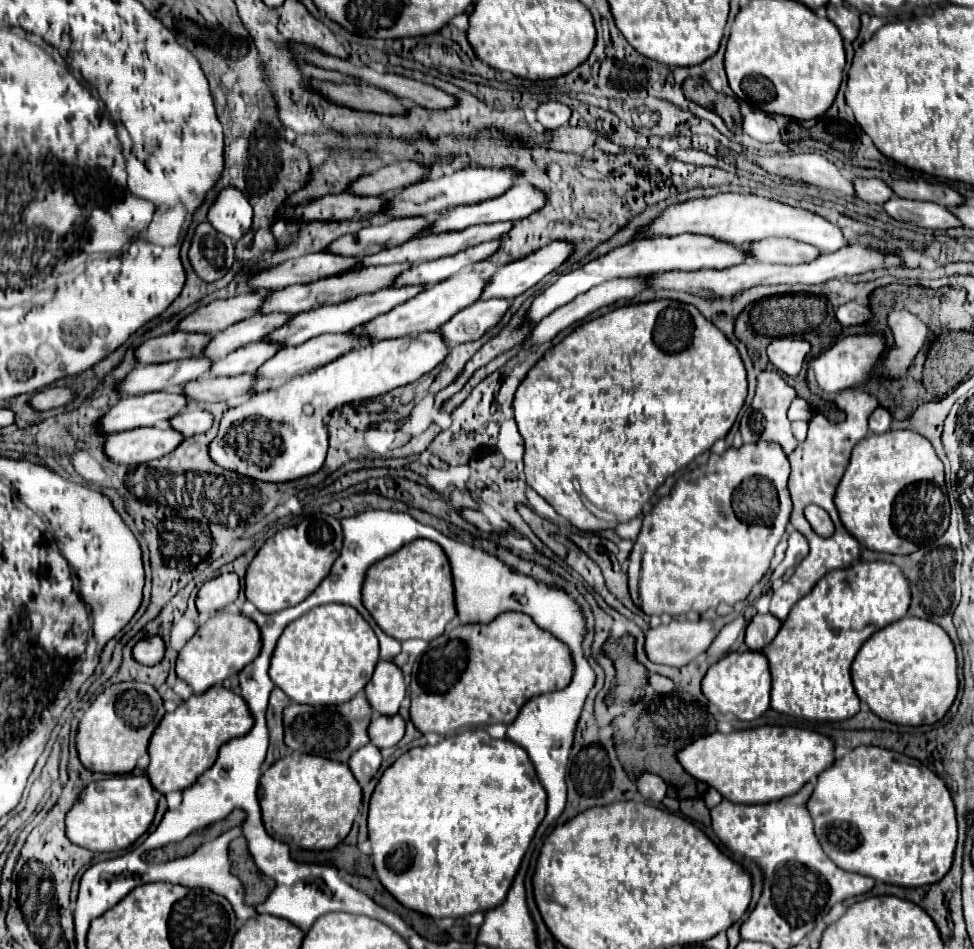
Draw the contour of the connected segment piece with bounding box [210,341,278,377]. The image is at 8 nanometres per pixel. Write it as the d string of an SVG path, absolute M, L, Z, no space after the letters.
M264 341L244 345L236 351L232 351L230 355L226 355L224 359L214 361L210 367L210 375L214 375L214 377L236 377L236 375L252 373L264 361L268 361L268 357L272 357L276 351L278 349L272 349L272 345L264 345Z

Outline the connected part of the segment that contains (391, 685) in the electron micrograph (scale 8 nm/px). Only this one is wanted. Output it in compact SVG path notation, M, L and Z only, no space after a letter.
M378 661L372 679L364 687L368 703L380 715L396 715L402 699L406 697L406 685L402 671L392 661Z

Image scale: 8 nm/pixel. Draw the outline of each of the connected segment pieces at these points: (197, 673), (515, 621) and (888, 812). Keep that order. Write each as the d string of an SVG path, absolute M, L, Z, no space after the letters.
M218 613L210 617L178 651L176 675L186 681L194 693L204 693L212 685L224 681L232 671L240 671L260 653L260 631L256 623L242 613Z
M516 611L498 615L486 625L456 625L428 643L428 649L414 661L410 675L410 721L420 733L450 737L462 731L484 729L491 739L504 739L508 725L518 717L520 707L542 693L564 689L572 679L572 657L568 647L548 631Z
M860 745L842 759L836 759L818 775L818 783L806 803L806 809L812 817L814 835L820 847L840 869L890 885L922 887L940 881L952 865L958 839L956 809L944 781L918 759L882 747Z

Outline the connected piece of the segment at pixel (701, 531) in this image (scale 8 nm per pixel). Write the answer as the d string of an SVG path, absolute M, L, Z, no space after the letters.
M756 441L756 443L748 443L742 447L730 447L726 449L722 455L710 455L710 459L704 465L698 465L696 469L684 473L672 487L672 491L662 497L648 515L644 515L642 519L642 529L638 539L634 541L634 547L630 551L630 567L628 567L628 585L630 585L630 595L632 601L646 613L646 615L662 615L668 613L672 617L676 615L684 615L688 611L696 611L696 613L704 613L706 609L716 609L718 605L726 603L726 605L736 605L738 601L744 601L750 593L750 589L762 579L762 575L768 571L770 561L774 557L774 549L780 543L790 513L792 513L792 501L790 501L790 493L788 493L788 475L790 475L790 465L788 459L782 451L782 447L778 443L770 443L770 441Z

